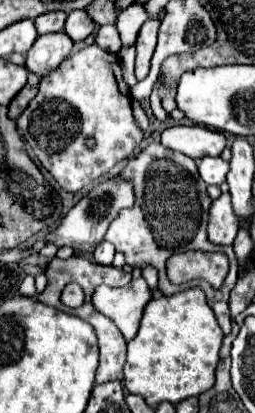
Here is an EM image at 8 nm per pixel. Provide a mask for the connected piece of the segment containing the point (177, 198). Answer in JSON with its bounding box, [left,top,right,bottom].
[106,142,238,334]

